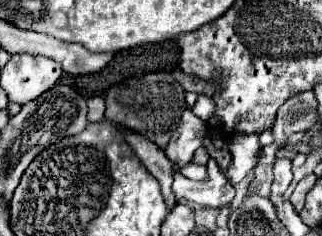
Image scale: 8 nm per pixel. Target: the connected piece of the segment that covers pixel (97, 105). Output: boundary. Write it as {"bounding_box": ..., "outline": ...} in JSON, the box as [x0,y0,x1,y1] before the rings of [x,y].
{"bounding_box":[88,95,106,121],"outline":[[[96,95],[96,97],[88,99],[88,117],[90,117],[90,121],[102,121],[104,111],[106,111],[104,95]]]}

